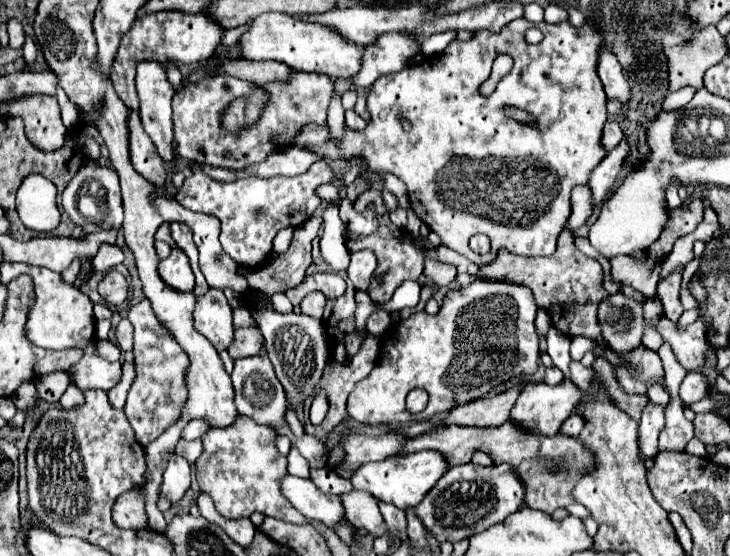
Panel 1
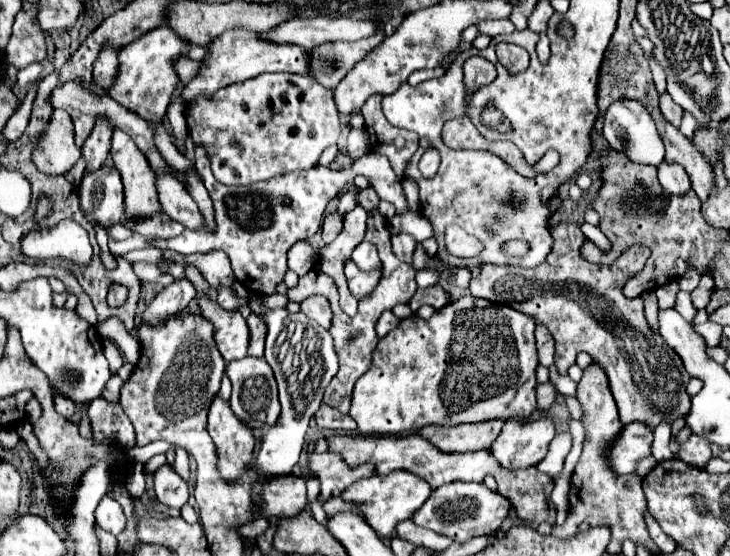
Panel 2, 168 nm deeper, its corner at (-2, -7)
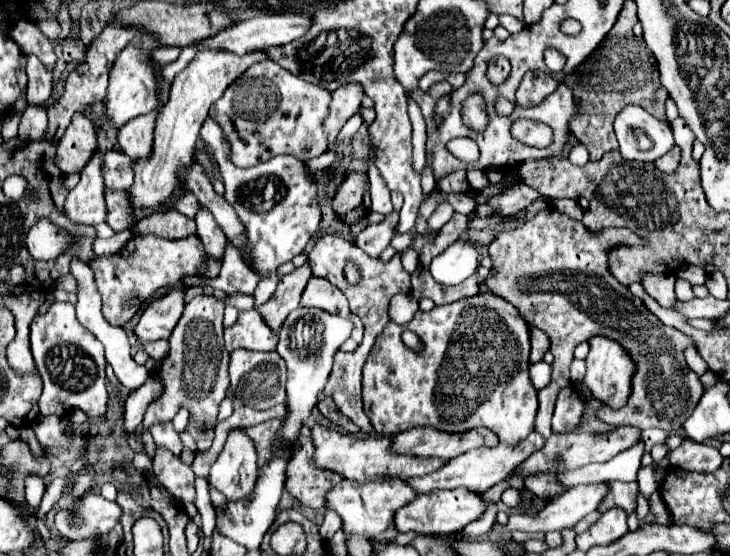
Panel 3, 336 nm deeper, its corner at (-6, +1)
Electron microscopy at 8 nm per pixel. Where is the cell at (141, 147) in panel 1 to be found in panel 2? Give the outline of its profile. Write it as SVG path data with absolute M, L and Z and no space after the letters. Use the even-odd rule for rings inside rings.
M158 175L158 195L162 209L178 223L182 223L190 231L204 229L204 219L198 211L198 205L184 189L184 185L170 175Z

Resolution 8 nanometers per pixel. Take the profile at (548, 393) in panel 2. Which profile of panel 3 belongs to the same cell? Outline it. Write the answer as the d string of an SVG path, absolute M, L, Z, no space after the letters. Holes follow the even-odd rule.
M548 207L548 209L542 209L532 221L526 221L524 225L520 225L512 231L500 231L488 247L494 273L488 279L484 279L482 285L488 291L492 291L494 295L500 295L508 303L512 303L532 327L542 329L552 339L550 351L554 355L554 363L552 363L554 371L552 371L550 383L538 391L540 407L538 407L536 427L534 427L544 439L550 437L550 433L552 433L550 419L554 413L556 397L562 389L566 389L566 385L570 385L568 371L570 371L570 361L574 357L574 349L578 343L588 341L596 335L618 341L622 345L622 349L628 351L628 355L634 359L636 369L638 369L632 377L632 393L630 393L628 403L618 411L606 409L606 407L600 407L596 411L598 419L602 419L604 423L608 423L608 425L634 425L638 429L658 427L658 429L672 433L672 431L682 427L682 423L686 421L686 417L690 417L690 413L694 411L694 405L702 397L704 387L700 385L700 377L688 367L686 357L684 357L684 349L688 345L694 345L694 341L688 339L684 333L662 325L646 309L646 305L642 305L642 299L634 297L630 293L630 289L626 285L618 283L616 277L608 271L608 251L612 251L612 247L620 245L620 241L624 241L624 245L634 245L634 247L640 245L640 237L630 229L610 227L610 229L602 229L600 233L594 233L594 231L586 229L582 221L574 221L568 215L560 213L558 209Z

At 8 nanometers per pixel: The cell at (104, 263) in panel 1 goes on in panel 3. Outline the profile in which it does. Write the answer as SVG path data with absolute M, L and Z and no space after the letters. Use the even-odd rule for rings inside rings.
M94 153L80 173L80 183L66 199L66 215L76 223L98 225L106 221L106 199L102 179L102 155Z

